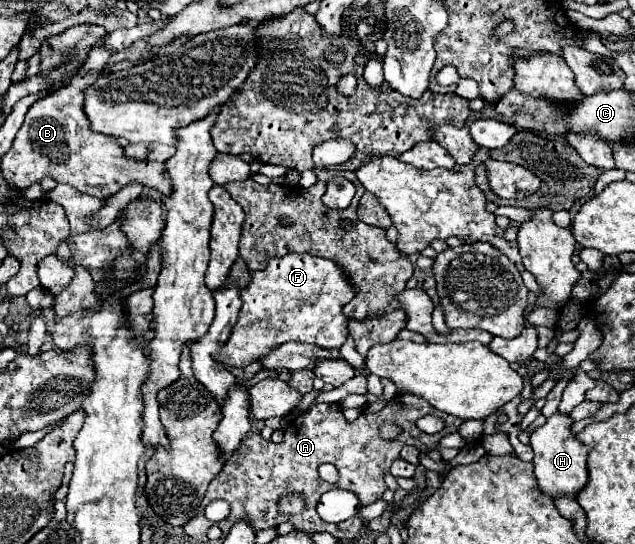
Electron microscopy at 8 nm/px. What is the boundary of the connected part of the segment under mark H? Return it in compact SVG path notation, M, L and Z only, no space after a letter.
M555 412L551 418L547 418L547 422L541 428L533 430L531 434L531 446L535 452L533 474L539 490L551 498L563 498L563 496L577 498L579 492L589 482L587 464L585 464L589 450L585 450L585 446L571 434L571 424L573 424L571 418Z

